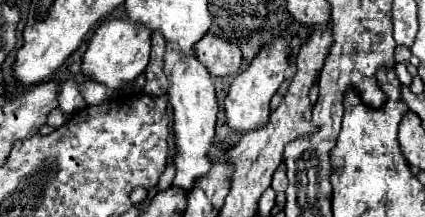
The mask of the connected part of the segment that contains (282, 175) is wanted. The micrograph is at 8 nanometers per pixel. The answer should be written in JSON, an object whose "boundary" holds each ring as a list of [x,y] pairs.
{"boundary":[[[280,164],[280,166],[278,166],[278,170],[274,172],[272,188],[274,188],[276,192],[284,192],[284,190],[286,190],[286,186],[288,186],[288,180],[286,180],[286,166],[284,166],[284,164]]]}

